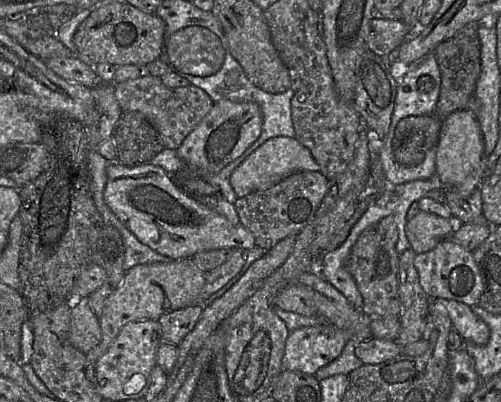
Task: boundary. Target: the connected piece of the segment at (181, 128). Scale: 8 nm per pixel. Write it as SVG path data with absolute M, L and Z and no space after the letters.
M147 75L114 84L115 97L123 112L141 113L159 132L164 147L176 150L183 140L196 128L210 112L214 101L195 85L169 88L160 77Z

